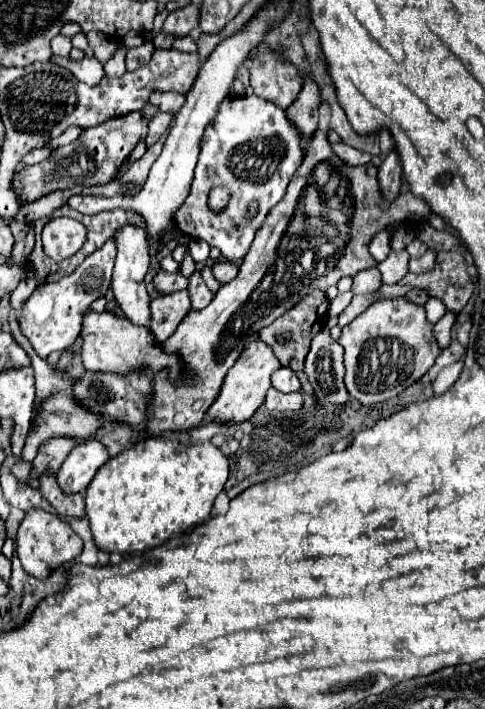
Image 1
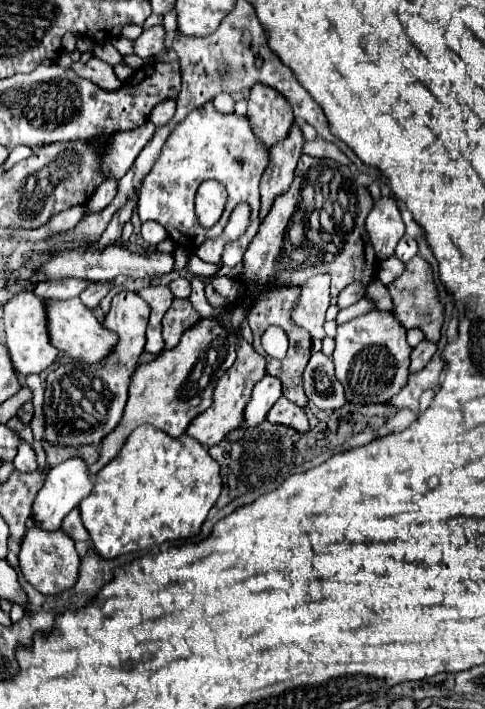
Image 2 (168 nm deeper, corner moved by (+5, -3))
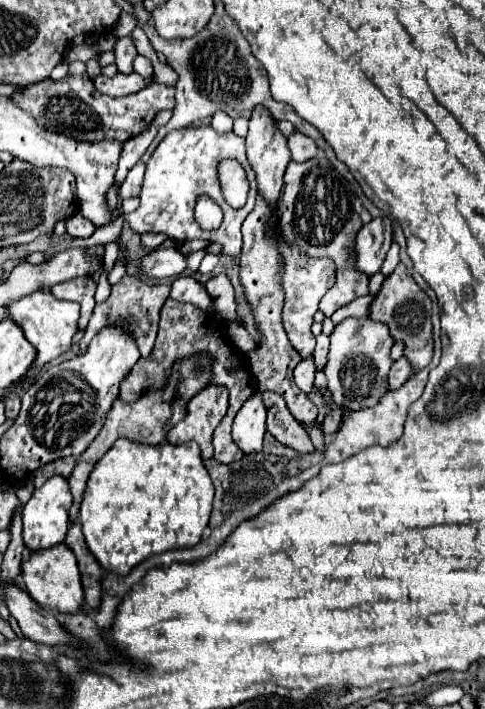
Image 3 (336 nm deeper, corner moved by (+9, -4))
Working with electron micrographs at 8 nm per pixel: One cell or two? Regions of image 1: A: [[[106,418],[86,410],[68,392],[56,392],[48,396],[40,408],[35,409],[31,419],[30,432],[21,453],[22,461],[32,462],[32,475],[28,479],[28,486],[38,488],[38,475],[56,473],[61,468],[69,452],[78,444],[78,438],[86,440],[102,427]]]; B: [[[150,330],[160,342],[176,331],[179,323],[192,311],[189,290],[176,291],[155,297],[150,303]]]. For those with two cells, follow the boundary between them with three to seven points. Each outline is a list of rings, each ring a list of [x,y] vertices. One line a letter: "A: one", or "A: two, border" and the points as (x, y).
A: two, border (77, 438), (70, 435), (48, 438), (38, 447), (32, 461)
B: one

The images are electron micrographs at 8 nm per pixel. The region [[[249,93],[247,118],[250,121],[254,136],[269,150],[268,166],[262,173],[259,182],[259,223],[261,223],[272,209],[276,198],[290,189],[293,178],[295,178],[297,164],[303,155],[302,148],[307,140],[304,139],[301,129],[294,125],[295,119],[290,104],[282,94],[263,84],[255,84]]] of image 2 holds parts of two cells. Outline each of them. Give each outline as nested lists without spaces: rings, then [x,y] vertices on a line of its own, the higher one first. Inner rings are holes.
[[[255,84],[247,98],[247,118],[254,136],[269,151],[288,136],[294,123],[290,104],[276,90]]]
[[[297,125],[291,126],[288,136],[269,151],[268,166],[259,182],[259,223],[264,221],[276,198],[290,189],[297,164],[303,155],[302,148],[307,141],[302,133]]]

